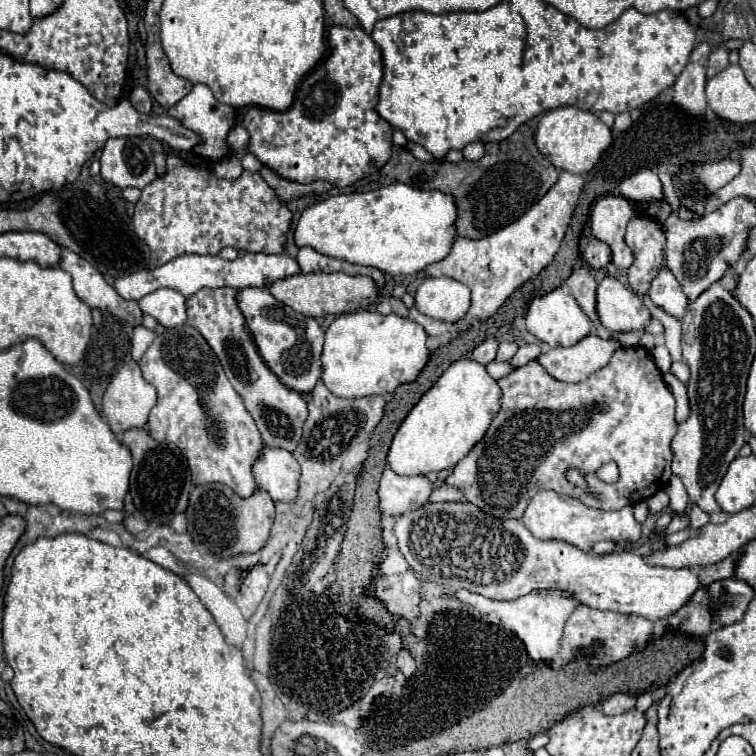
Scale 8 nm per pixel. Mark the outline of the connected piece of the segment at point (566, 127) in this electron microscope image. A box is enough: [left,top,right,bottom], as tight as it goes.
[535,107,611,173]

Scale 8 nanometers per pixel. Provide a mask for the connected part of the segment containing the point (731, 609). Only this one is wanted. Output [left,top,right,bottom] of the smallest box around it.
[709,579,755,625]

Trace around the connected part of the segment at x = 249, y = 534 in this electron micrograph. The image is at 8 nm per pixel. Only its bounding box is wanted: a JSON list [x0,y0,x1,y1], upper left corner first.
[185,483,275,557]

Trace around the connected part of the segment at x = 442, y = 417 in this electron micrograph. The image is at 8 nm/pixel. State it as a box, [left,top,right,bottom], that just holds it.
[387,357,501,475]

